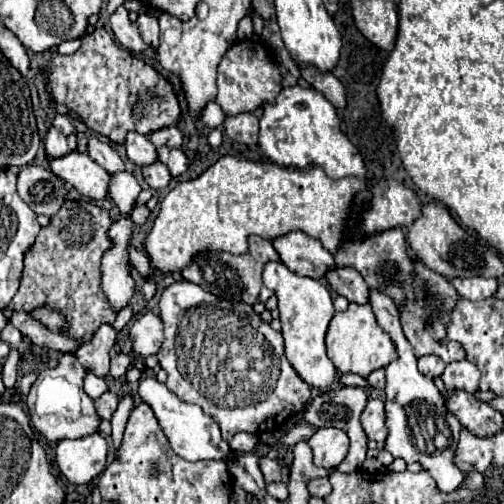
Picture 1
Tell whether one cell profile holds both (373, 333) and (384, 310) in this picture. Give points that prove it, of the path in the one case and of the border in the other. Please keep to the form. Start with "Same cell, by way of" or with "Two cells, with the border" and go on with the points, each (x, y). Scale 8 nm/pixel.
Two cells, with the border (368, 303), (373, 307), (373, 312), (377, 317), (379, 326), (389, 334), (397, 349), (397, 360), (391, 362), (385, 369)

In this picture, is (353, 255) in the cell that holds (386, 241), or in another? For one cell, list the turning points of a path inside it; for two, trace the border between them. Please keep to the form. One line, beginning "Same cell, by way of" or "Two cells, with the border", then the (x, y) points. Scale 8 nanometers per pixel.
Same cell, by way of (367, 247)

